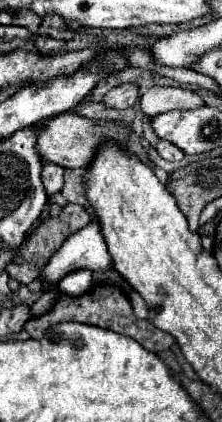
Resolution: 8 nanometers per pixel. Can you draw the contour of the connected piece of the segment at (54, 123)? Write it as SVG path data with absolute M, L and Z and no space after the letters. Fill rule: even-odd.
M72 111L62 113L58 117L52 117L48 121L44 121L44 127L36 139L36 151L44 161L56 163L64 169L78 169L78 167L86 167L94 153L98 151L102 141L118 141L120 145L128 143L128 127L118 125L118 123L108 123L108 125L98 125L92 119L86 119L82 115L76 115Z

